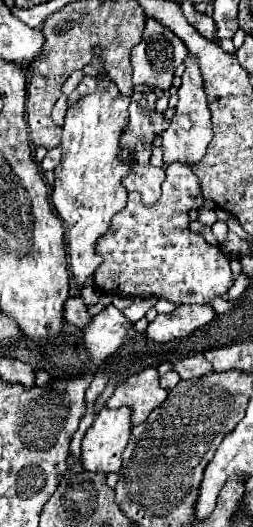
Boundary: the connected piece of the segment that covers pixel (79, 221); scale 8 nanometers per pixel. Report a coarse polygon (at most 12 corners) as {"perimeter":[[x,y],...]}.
{"perimeter":[[109,77],[71,105],[51,201],[81,289],[127,203],[131,97]]}

